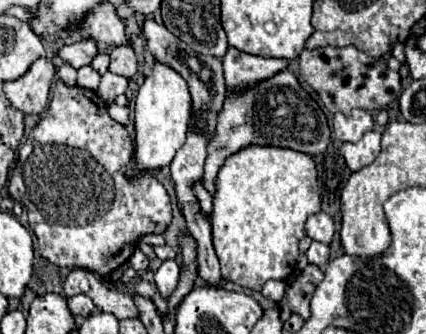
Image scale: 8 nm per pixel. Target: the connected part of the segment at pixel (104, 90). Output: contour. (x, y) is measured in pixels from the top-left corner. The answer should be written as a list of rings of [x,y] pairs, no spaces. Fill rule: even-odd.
[[[107,72],[103,78],[101,78],[101,84],[97,88],[97,94],[107,102],[111,104],[119,94],[125,94],[127,92],[127,78],[123,76],[117,76],[117,74],[111,74]]]

